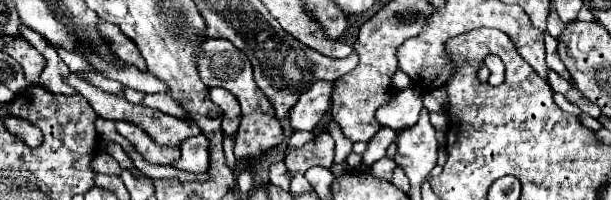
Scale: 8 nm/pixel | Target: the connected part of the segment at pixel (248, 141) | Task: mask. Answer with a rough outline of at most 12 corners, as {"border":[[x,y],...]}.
{"border":[[224,39],[198,49],[204,85],[228,89],[242,107],[238,161],[282,143],[280,121],[256,89],[252,65]]}

